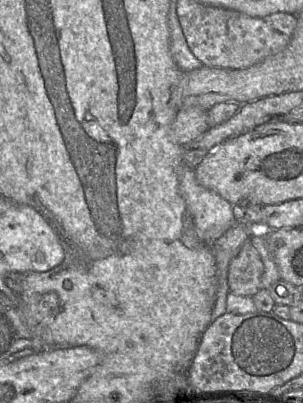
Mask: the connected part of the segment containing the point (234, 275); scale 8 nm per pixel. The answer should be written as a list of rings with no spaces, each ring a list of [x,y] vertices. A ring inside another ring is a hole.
[[[247,240],[229,264],[227,274],[229,292],[252,297],[260,289],[263,271],[264,265],[258,251]]]

